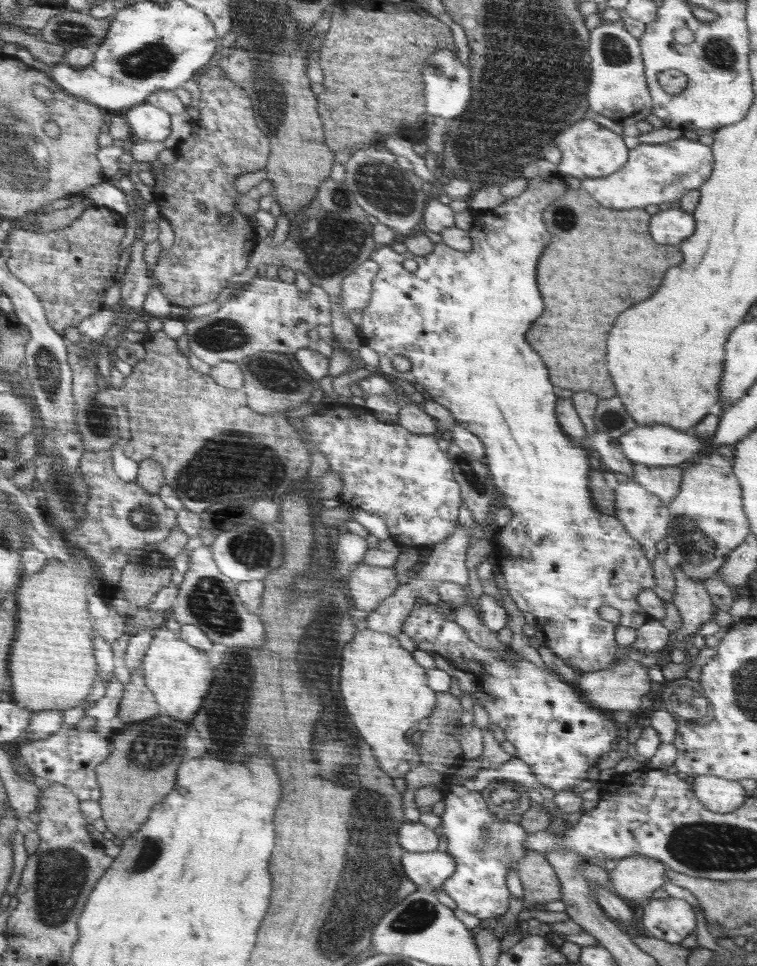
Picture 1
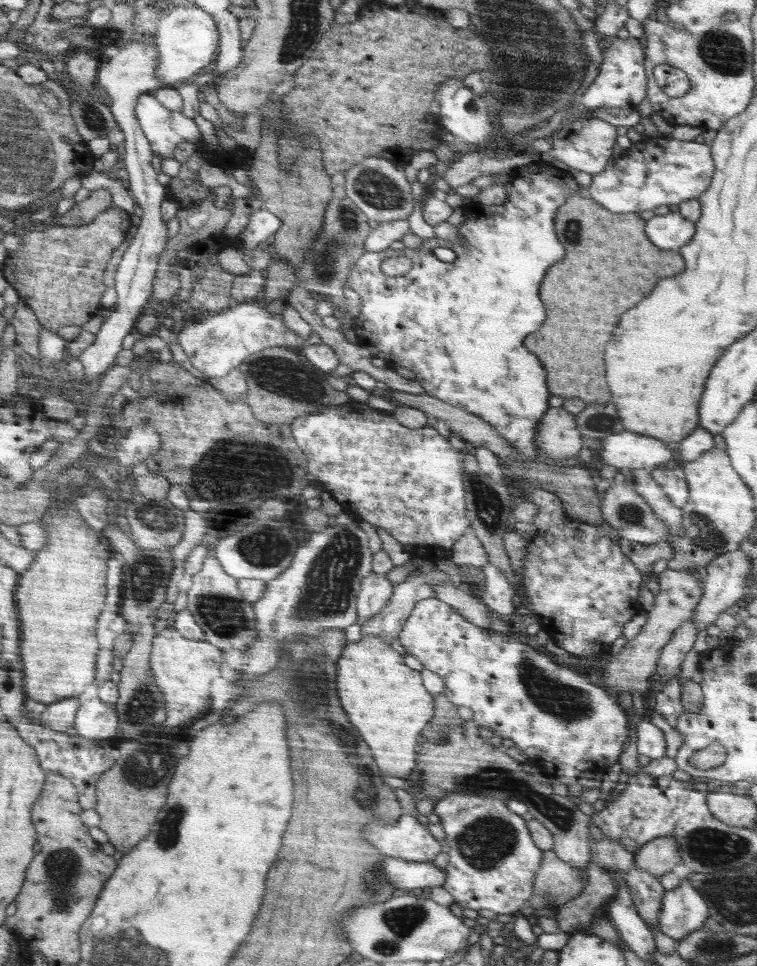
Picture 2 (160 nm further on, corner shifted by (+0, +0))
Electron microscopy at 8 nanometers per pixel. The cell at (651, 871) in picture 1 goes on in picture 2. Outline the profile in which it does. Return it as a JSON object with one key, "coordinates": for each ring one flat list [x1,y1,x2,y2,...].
{"coordinates":[[656,838,634,853,634,863,639,869,659,878,681,863,681,848,674,838]]}

